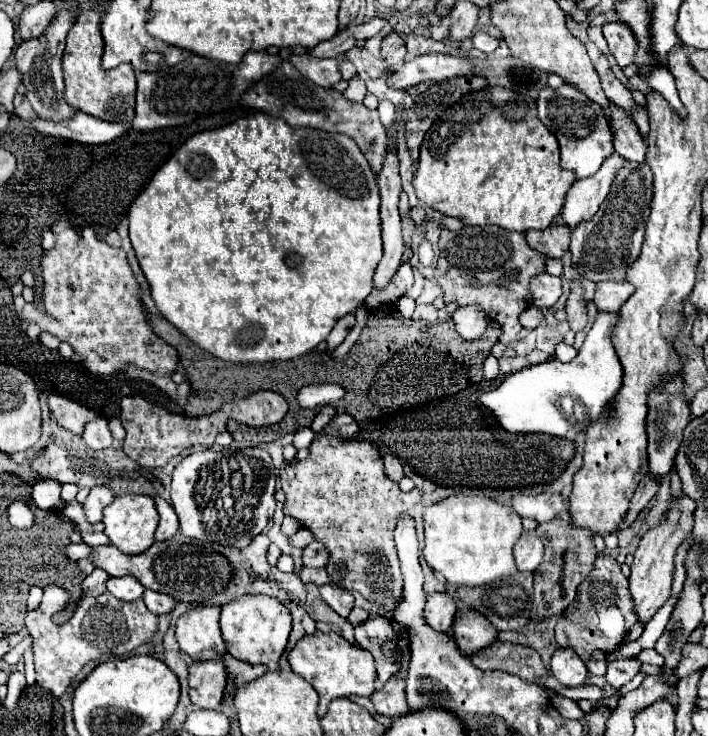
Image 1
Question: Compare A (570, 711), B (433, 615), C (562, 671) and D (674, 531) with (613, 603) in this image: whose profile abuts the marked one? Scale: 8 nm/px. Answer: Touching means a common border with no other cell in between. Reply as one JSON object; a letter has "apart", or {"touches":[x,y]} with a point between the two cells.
{"A":"apart","B":"apart","C":{"touches":[574,650]},"D":{"touches":[633,600]}}

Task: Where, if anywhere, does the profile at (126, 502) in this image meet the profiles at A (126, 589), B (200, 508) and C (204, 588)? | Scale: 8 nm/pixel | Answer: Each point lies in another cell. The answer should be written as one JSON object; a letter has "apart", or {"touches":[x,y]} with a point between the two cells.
{"A":"apart","B":"apart","C":{"touches":[131,554]}}

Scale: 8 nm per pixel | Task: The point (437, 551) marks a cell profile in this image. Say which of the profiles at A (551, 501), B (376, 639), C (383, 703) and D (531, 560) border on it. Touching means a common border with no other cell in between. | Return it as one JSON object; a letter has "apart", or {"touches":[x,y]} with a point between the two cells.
{"A":{"touches":[515,511]},"B":"apart","C":"apart","D":{"touches":[513,554]}}

